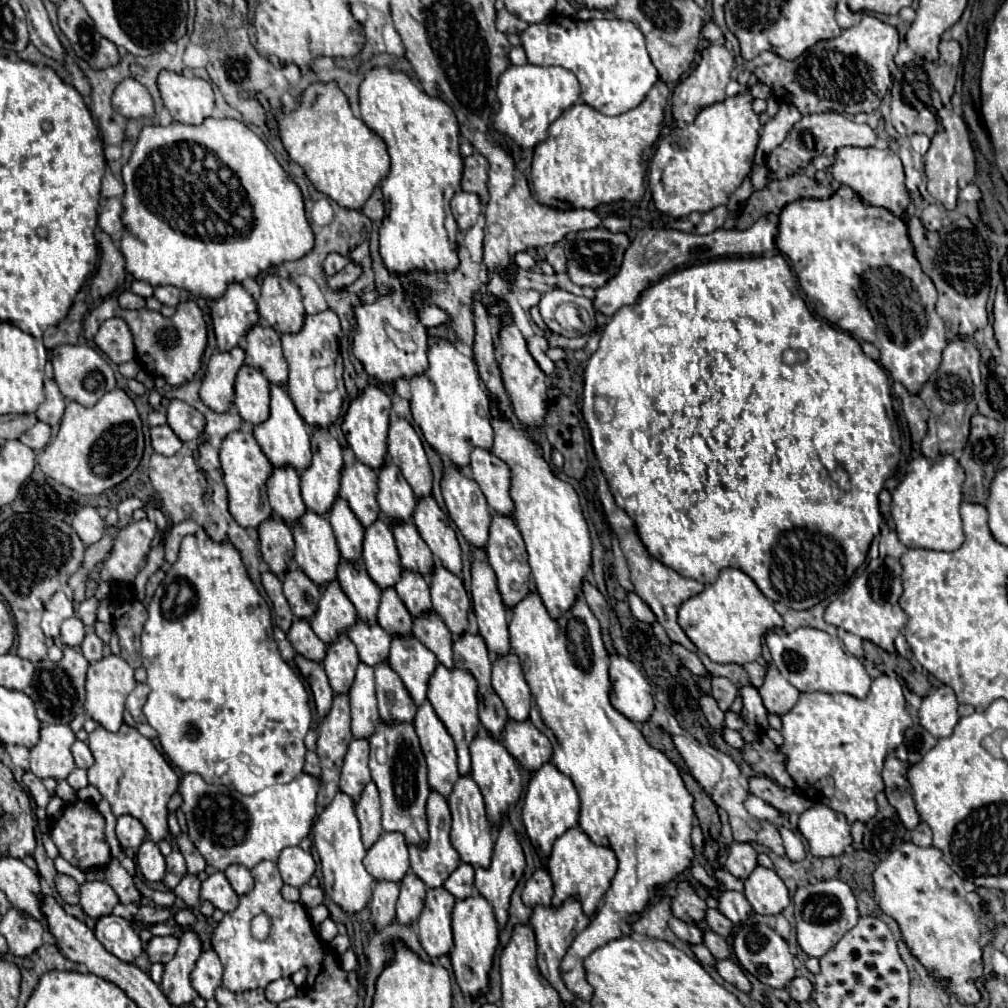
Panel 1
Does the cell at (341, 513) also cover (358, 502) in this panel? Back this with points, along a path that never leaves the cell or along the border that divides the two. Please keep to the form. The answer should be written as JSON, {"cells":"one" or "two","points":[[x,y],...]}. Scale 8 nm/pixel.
{"cells":"two","points":[[339,498],[346,500],[348,507],[356,515],[356,519],[365,528]]}

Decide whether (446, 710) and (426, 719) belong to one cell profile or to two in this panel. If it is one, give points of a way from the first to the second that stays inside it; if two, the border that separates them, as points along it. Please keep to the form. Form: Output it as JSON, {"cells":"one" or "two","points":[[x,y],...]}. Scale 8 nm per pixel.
{"cells":"two","points":[[427,700],[454,740],[457,749],[457,768],[461,776]]}

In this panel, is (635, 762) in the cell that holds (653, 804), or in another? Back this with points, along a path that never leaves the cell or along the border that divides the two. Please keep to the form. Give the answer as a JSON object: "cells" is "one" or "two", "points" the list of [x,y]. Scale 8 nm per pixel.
{"cells":"one","points":[[643,790]]}

